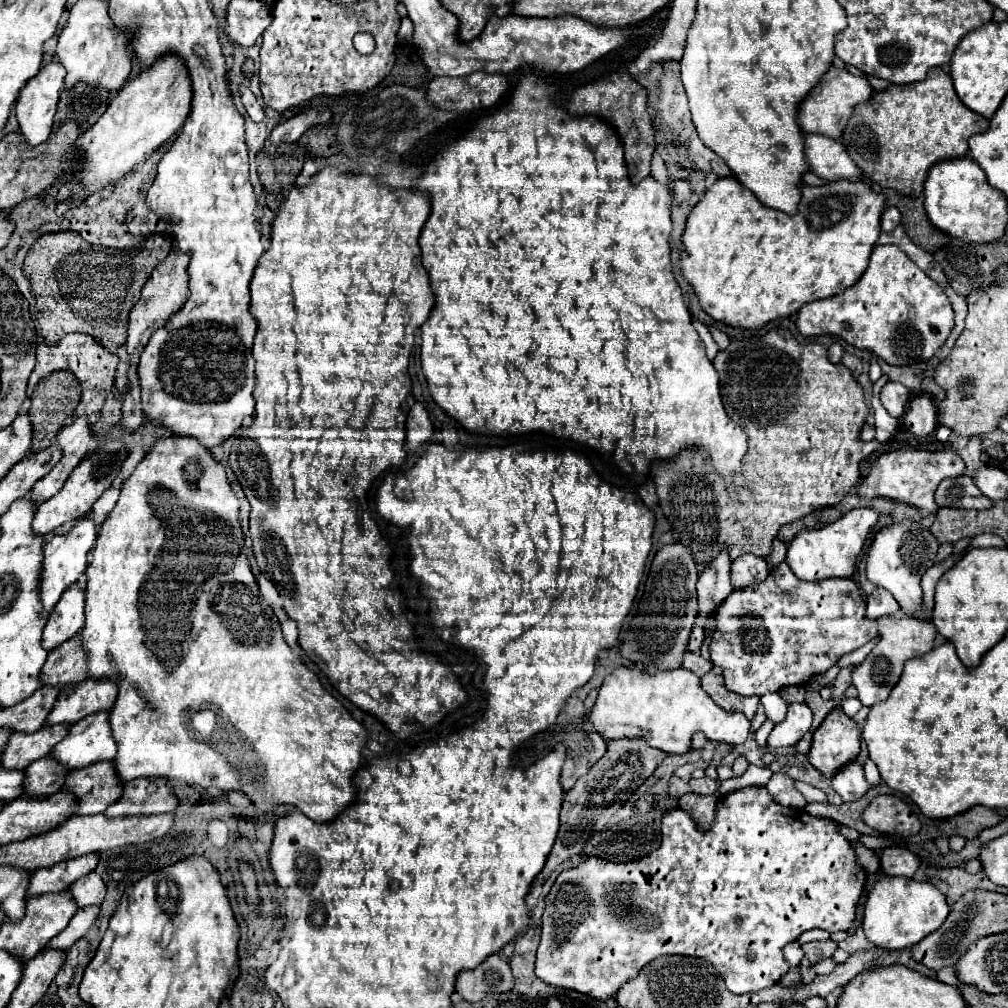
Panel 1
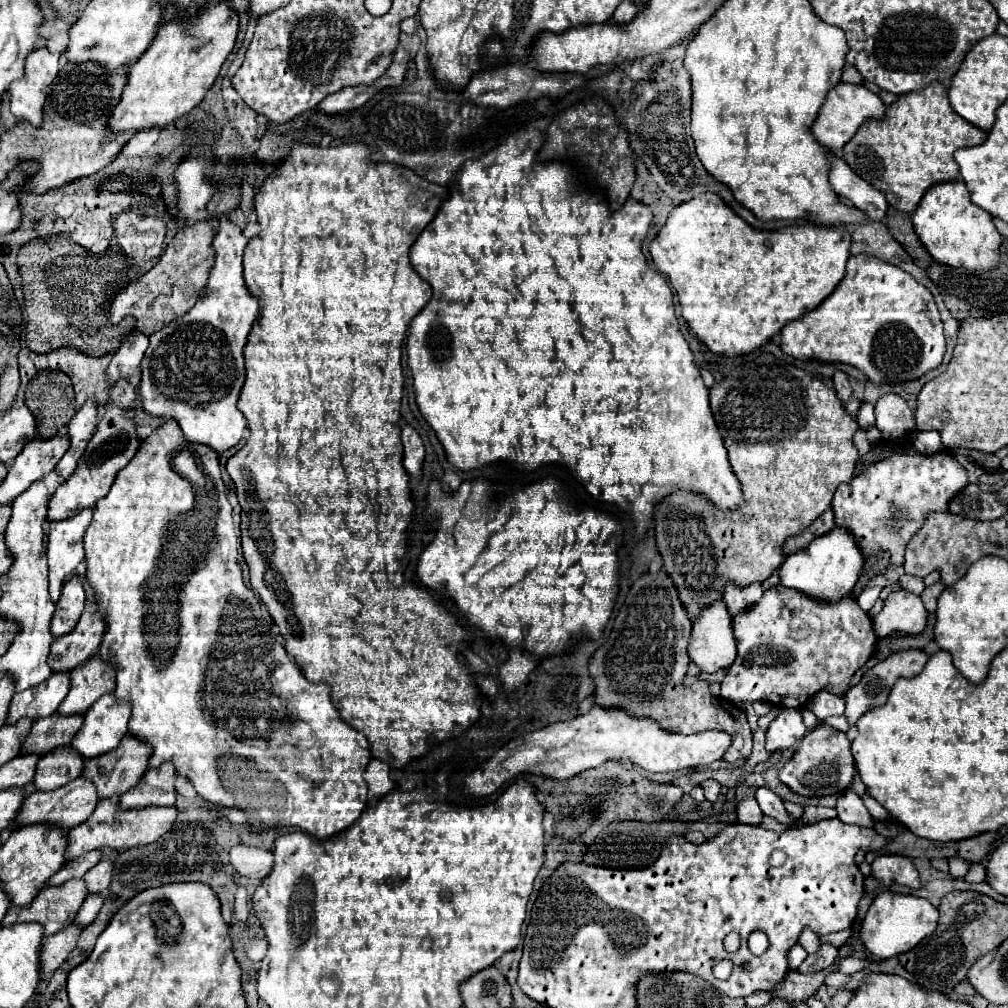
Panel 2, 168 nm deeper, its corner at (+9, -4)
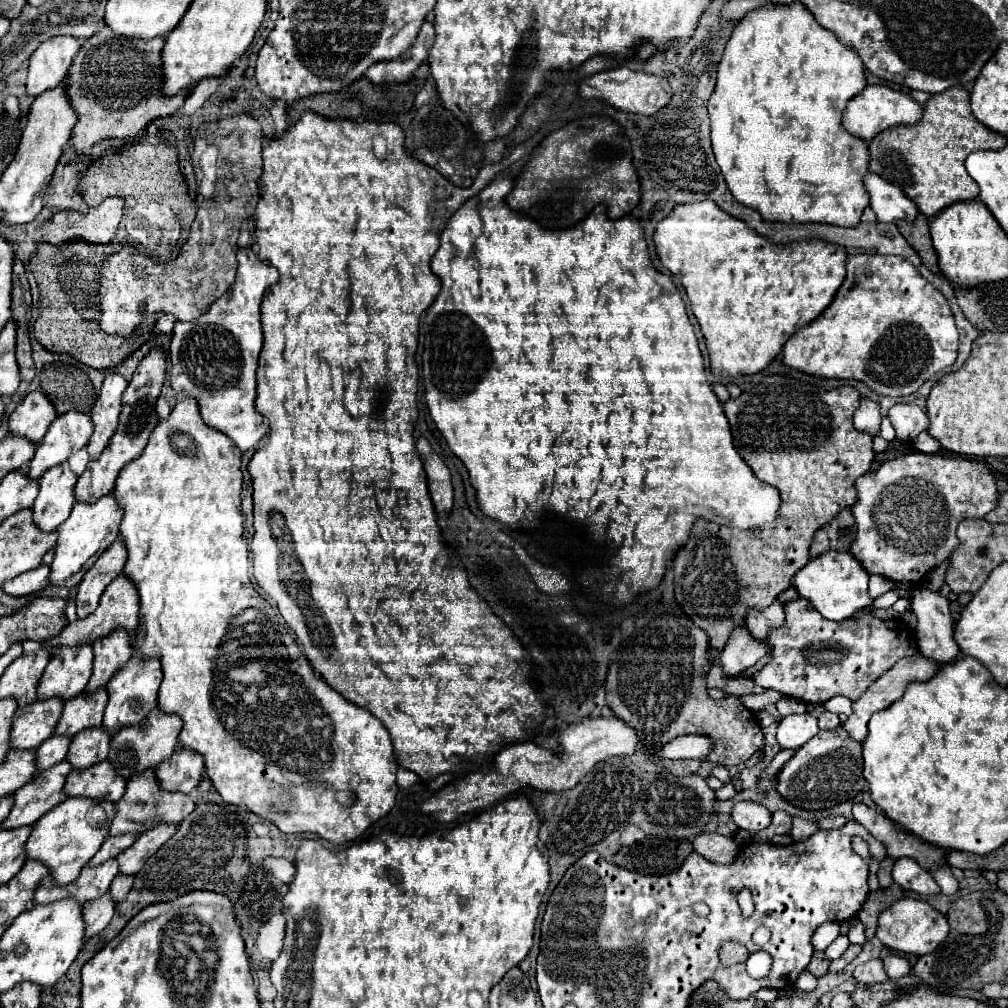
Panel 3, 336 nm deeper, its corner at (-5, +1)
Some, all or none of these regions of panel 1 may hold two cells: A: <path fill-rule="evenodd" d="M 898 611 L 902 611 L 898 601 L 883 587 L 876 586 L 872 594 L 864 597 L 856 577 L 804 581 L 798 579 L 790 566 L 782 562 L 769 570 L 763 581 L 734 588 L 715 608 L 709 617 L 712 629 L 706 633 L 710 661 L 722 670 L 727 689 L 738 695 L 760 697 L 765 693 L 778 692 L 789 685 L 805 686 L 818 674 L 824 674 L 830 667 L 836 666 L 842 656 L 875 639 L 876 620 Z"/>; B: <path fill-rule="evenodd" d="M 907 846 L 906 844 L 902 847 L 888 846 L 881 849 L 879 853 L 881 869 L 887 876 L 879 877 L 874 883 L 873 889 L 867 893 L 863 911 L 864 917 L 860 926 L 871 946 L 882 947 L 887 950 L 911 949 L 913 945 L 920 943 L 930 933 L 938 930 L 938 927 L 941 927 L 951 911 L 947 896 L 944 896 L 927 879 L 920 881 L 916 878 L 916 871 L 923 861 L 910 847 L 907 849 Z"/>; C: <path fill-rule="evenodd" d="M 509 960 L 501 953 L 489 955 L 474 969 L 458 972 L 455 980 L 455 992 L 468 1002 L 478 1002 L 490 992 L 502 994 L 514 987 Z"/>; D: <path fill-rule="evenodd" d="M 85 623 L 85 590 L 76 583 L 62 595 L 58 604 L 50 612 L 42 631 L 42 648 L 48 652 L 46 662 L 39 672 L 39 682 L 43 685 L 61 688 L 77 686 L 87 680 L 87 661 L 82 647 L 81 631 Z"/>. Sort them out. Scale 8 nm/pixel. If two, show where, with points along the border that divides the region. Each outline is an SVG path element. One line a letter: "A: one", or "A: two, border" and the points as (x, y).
A: two, border (866, 597), (865, 618), (868, 621), (875, 622)
B: two, border (887, 876), (902, 875), (915, 877)
C: one
D: two, border (80, 634), (68, 638), (48, 652)

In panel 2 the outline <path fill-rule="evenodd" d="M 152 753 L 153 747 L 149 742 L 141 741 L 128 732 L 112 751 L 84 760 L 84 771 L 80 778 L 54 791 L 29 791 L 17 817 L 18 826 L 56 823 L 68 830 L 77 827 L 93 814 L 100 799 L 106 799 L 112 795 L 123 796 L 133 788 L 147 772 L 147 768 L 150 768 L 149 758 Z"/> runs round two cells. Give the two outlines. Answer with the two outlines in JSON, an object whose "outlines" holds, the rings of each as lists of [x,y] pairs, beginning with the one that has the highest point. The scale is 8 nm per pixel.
{"outlines":[[[[128,732],[112,751],[106,751],[102,755],[84,760],[82,776],[95,784],[100,799],[106,799],[112,795],[123,796],[140,781],[147,772],[147,768],[150,768],[149,758],[152,753],[153,747],[149,742],[141,741]]],[[[80,776],[54,791],[29,791],[19,811],[17,824],[19,827],[24,827],[34,823],[56,823],[56,825],[70,830],[72,827],[84,823],[93,814],[99,801],[100,797],[95,784],[86,777]]]]}

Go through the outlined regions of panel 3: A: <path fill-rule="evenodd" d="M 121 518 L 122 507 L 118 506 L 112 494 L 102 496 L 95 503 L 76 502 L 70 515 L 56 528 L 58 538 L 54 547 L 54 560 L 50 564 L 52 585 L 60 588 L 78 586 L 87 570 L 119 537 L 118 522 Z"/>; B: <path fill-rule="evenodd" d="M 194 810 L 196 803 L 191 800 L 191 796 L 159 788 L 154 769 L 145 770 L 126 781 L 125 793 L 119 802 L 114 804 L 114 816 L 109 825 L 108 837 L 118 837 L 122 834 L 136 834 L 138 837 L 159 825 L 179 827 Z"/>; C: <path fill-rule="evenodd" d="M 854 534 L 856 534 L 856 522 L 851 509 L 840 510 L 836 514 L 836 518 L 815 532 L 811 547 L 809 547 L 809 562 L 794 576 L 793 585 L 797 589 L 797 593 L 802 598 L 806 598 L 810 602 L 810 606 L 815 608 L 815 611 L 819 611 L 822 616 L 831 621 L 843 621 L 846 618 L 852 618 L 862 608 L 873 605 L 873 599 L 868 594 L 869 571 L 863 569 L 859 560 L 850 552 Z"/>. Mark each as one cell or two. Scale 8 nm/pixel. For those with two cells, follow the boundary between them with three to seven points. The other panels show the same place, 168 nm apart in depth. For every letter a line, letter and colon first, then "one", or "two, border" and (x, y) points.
A: one
B: one
C: two, border (849, 551), (830, 549), (810, 559)

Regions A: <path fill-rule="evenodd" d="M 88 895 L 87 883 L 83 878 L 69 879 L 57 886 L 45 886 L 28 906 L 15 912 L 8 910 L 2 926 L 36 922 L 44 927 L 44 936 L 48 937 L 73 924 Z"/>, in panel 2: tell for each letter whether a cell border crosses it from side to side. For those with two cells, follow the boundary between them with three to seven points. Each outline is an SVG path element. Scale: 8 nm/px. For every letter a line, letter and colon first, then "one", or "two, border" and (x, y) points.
A: one

